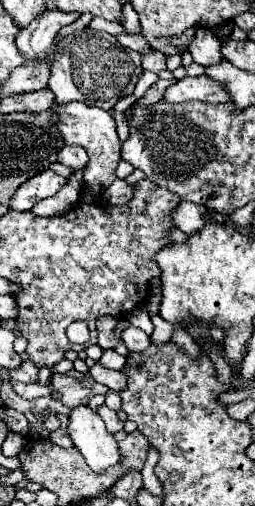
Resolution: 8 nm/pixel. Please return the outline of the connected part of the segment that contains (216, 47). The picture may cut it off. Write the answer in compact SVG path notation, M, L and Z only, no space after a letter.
M197 28L195 38L189 46L189 52L191 52L193 60L201 66L215 66L223 60L221 42L211 34L209 28Z

